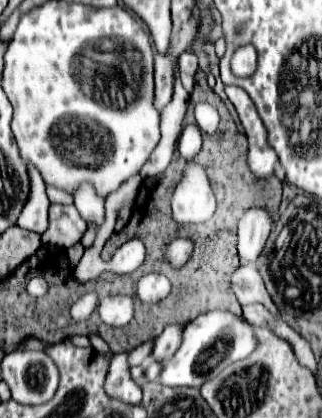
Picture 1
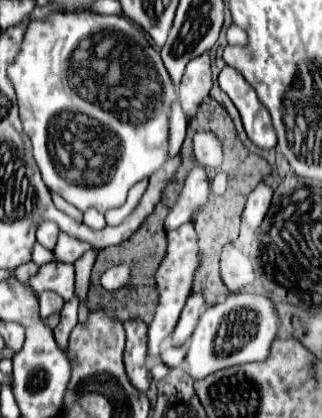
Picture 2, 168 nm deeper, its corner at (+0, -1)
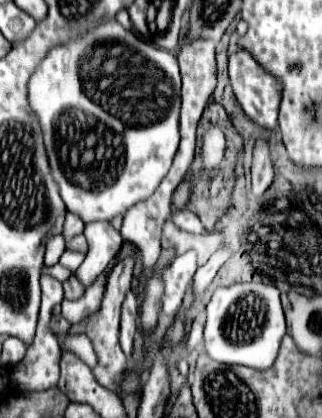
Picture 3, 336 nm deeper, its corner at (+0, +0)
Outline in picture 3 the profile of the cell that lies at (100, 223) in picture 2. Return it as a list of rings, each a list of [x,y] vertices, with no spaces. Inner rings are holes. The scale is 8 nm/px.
[[[95,221],[85,225],[85,237],[89,243],[89,251],[85,255],[85,261],[75,271],[79,281],[87,287],[91,285],[109,265],[109,261],[117,255],[121,249],[121,235],[111,227],[107,221]]]

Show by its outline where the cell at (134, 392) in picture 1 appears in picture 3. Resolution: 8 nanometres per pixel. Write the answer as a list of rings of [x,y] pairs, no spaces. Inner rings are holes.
[[[129,291],[125,297],[125,305],[121,309],[121,347],[127,359],[133,357],[135,337],[139,333],[139,297]]]

